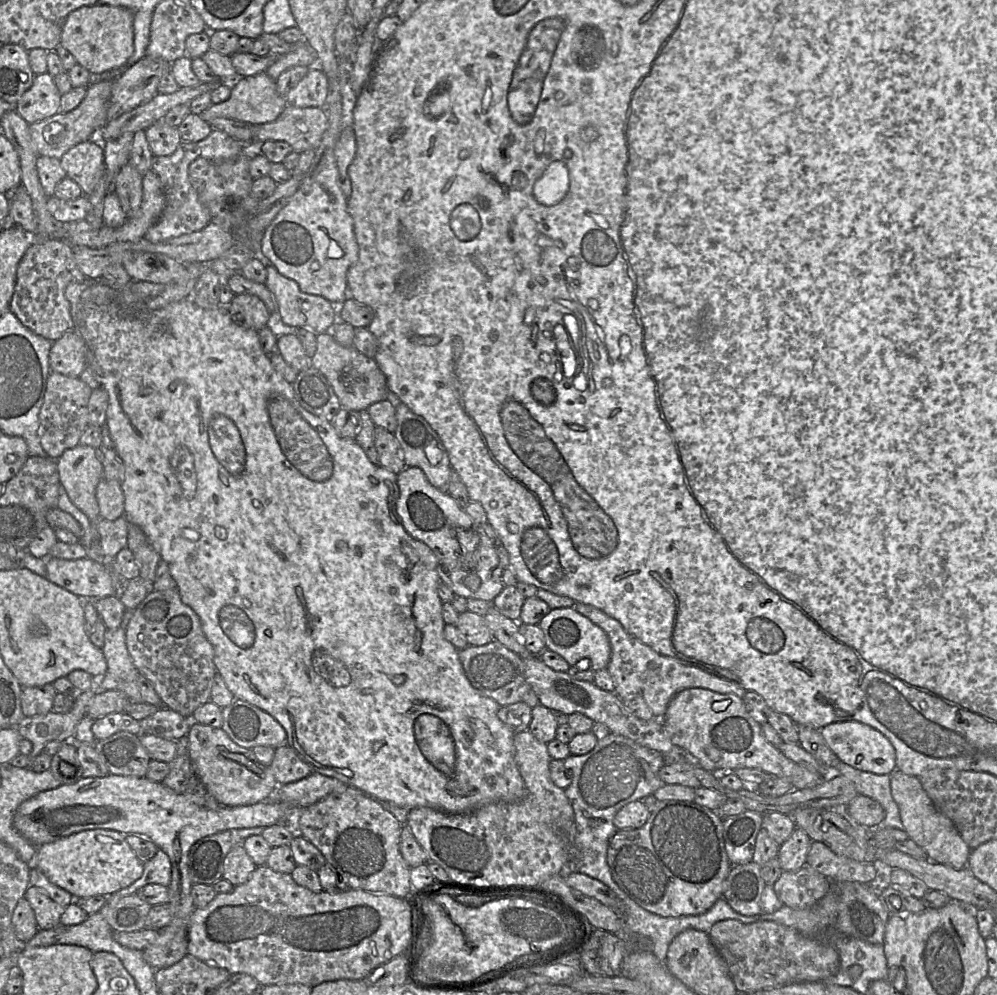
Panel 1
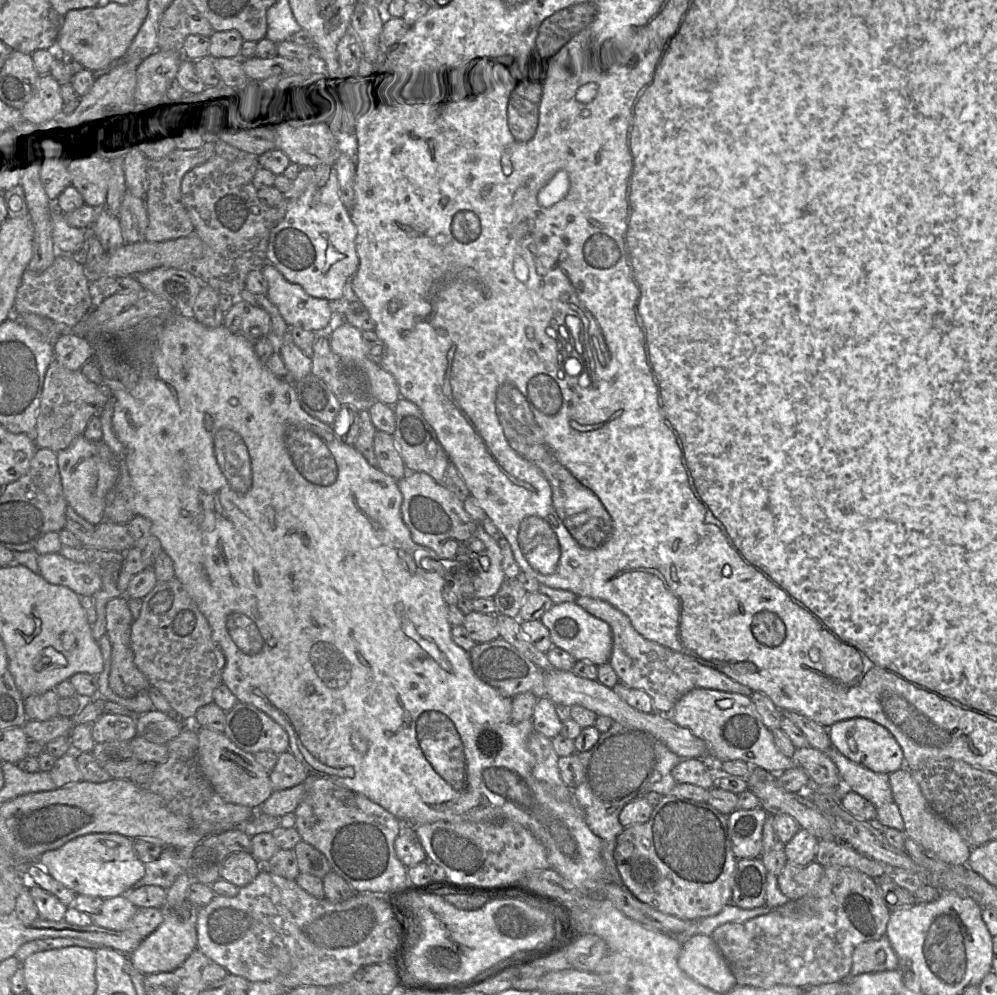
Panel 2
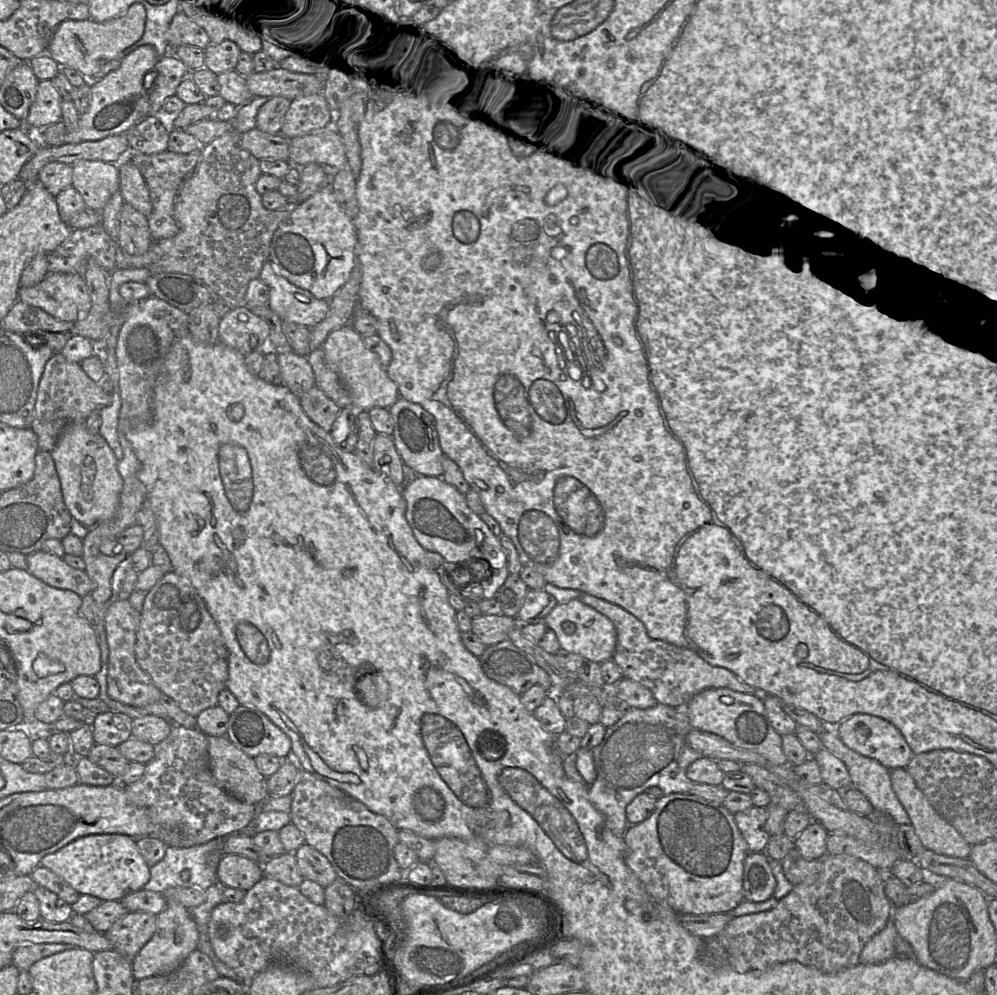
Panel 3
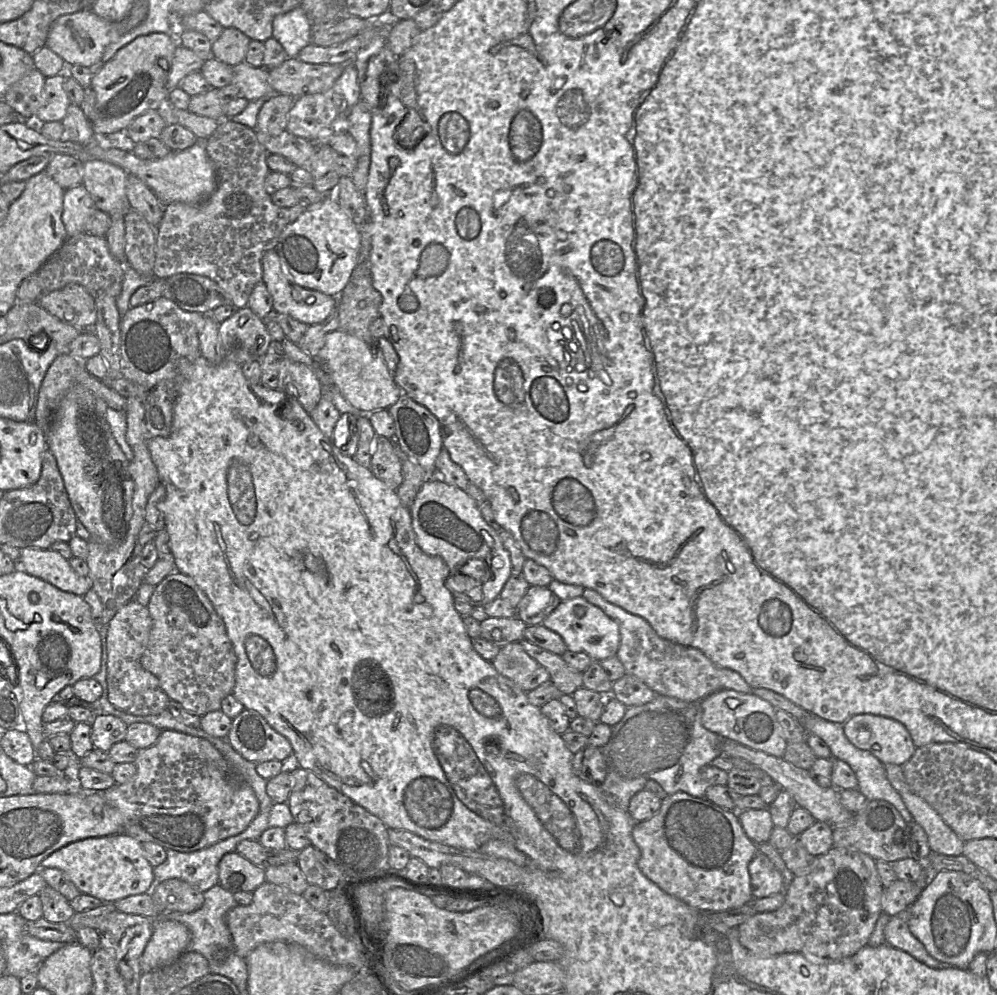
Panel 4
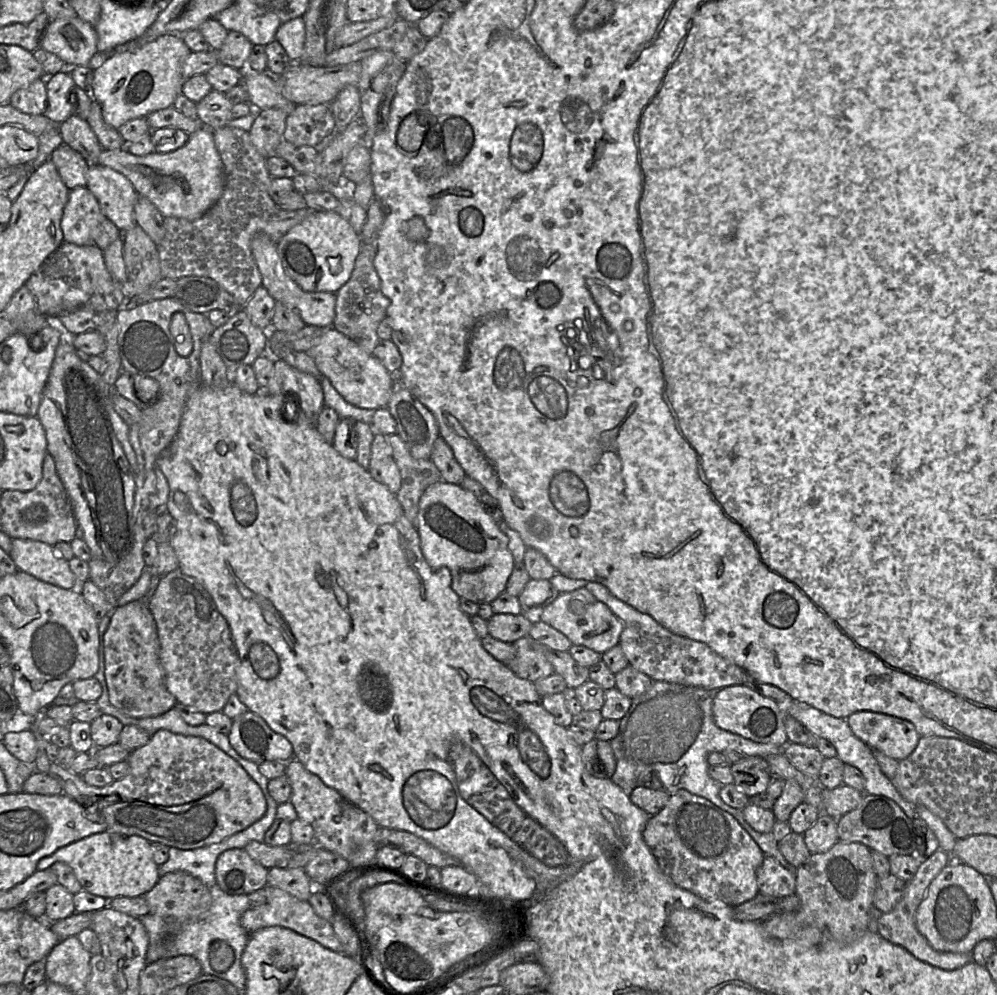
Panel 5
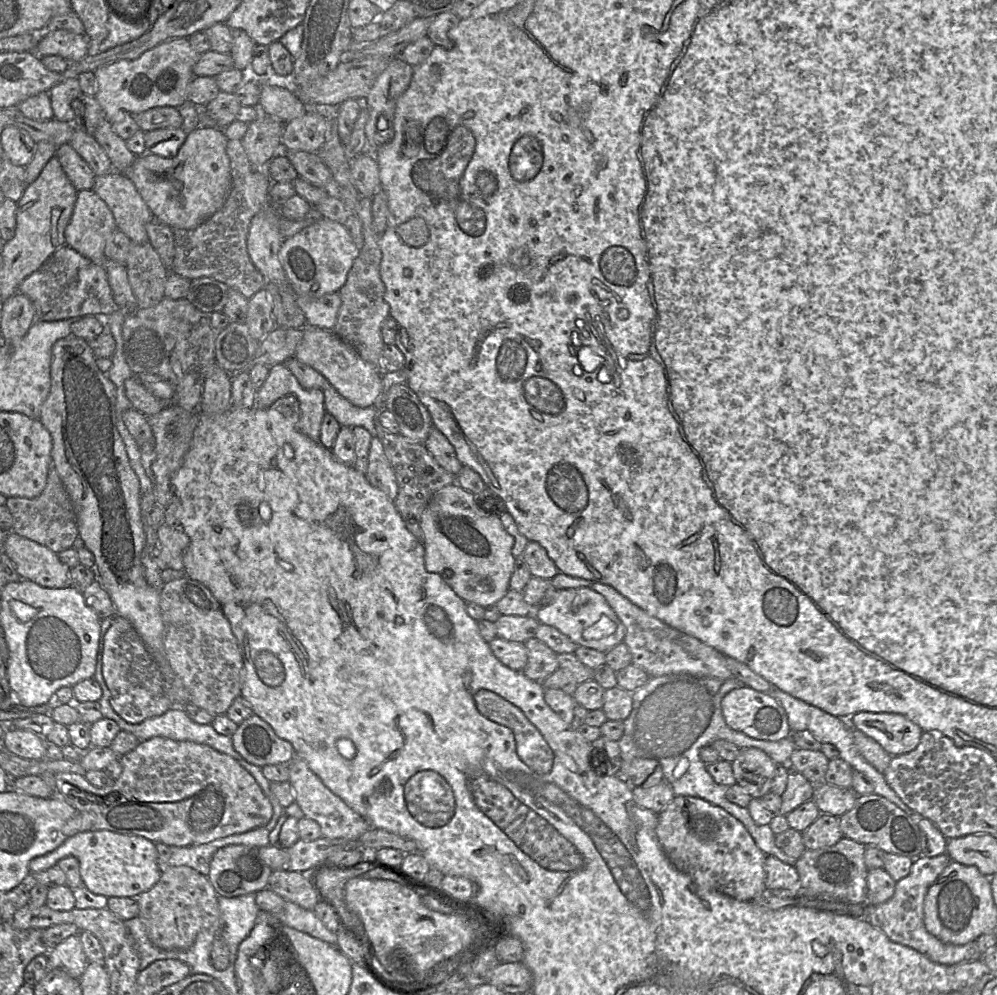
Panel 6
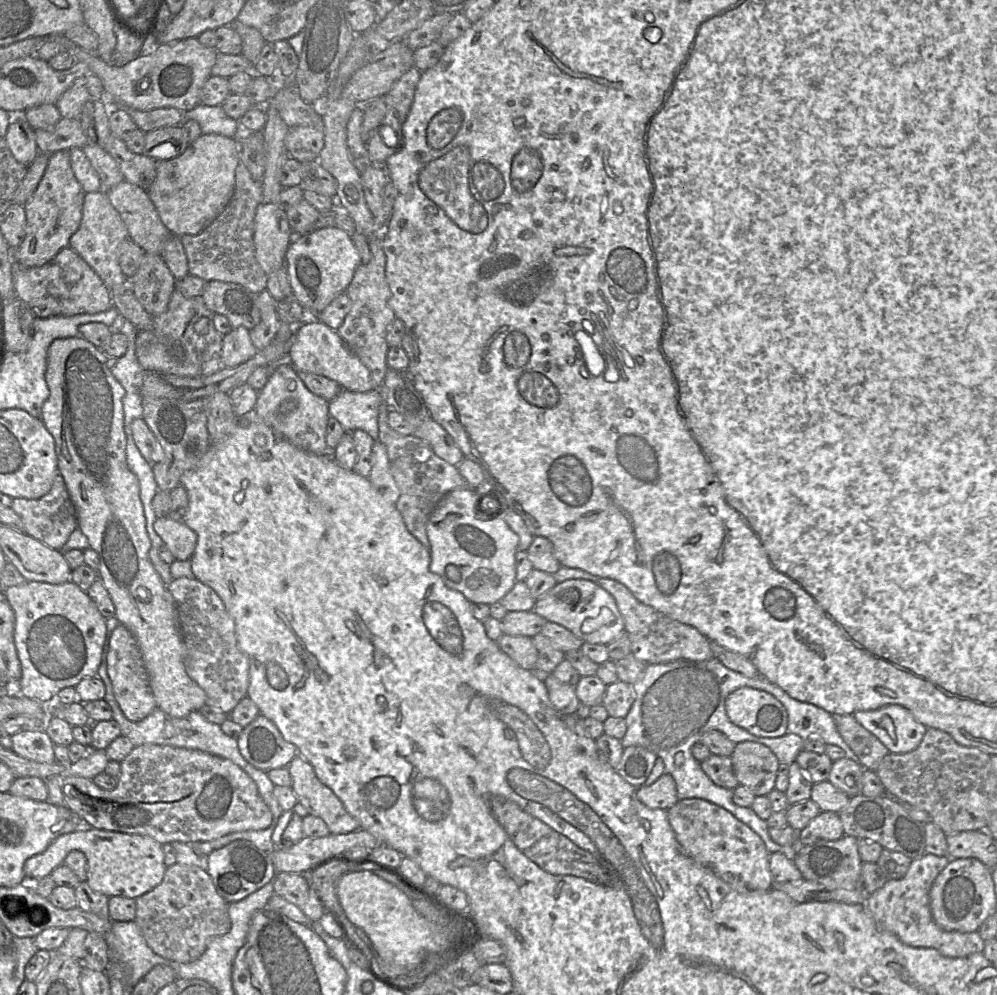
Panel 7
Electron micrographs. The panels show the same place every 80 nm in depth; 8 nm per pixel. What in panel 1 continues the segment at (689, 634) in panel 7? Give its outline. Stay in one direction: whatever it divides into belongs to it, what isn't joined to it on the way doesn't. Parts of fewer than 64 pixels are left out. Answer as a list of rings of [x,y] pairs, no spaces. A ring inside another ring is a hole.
[[[580,602],[576,603],[574,609],[589,618],[608,635],[612,652],[607,670],[614,680],[615,693],[622,700],[636,696],[643,697],[655,718],[662,719],[671,699],[687,688],[705,688],[719,693],[734,693],[743,699],[746,690],[735,681],[656,652],[629,634],[618,620],[602,610]]]

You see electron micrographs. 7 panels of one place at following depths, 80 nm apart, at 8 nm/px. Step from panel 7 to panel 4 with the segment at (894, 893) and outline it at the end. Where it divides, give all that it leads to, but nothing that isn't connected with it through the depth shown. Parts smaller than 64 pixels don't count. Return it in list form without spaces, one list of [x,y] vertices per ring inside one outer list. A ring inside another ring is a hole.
[[[908,909],[891,916],[885,927],[884,936],[886,944],[907,952],[930,968],[941,969],[949,967],[930,956],[923,944],[911,933],[908,927]]]

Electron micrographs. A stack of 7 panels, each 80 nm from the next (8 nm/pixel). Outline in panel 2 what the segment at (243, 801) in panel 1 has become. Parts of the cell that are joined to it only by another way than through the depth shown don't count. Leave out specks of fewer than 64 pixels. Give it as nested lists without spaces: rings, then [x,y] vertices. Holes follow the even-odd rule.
[[[196,727],[198,734],[197,763],[214,790],[226,802],[249,807],[257,810],[274,792],[269,772],[267,772],[255,759],[255,756],[237,747],[223,732],[204,727]]]

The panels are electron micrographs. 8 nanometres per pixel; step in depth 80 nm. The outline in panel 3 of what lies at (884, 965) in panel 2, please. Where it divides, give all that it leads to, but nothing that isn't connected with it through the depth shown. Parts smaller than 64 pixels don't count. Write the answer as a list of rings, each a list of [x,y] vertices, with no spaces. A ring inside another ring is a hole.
[[[893,919],[874,937],[868,941],[860,954],[860,964],[878,964],[897,956],[895,936],[897,936]]]

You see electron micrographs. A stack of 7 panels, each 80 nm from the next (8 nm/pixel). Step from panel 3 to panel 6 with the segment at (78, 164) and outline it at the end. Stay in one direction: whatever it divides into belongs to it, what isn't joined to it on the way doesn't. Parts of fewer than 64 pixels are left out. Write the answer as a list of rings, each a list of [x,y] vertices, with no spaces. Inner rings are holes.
[[[118,171],[96,176],[92,190],[108,205],[117,227],[133,243],[148,241],[146,225],[154,215],[127,176]]]

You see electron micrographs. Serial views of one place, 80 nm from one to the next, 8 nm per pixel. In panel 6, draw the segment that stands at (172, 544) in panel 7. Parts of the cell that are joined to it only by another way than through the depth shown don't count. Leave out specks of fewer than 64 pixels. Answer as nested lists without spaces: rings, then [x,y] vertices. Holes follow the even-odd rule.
[[[164,523],[157,529],[157,536],[156,548],[159,548],[167,568],[183,570],[182,557],[190,543],[190,538],[182,530],[182,526],[173,528]]]

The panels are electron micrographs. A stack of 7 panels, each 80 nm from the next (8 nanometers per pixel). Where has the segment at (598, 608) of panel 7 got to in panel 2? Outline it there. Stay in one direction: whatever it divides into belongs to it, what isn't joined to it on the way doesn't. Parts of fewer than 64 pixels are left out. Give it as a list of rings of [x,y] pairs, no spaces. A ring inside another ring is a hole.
[[[575,602],[554,604],[542,615],[540,621],[549,630],[553,645],[568,652],[577,661],[589,661],[596,666],[610,661],[613,646],[610,626],[589,614]]]

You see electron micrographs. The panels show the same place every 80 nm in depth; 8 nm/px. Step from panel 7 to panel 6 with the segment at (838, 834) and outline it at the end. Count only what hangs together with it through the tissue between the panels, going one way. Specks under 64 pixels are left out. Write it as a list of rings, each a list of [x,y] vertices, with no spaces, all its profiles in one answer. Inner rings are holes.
[[[822,813],[801,833],[805,848],[808,850],[833,846],[843,838],[839,817]]]

